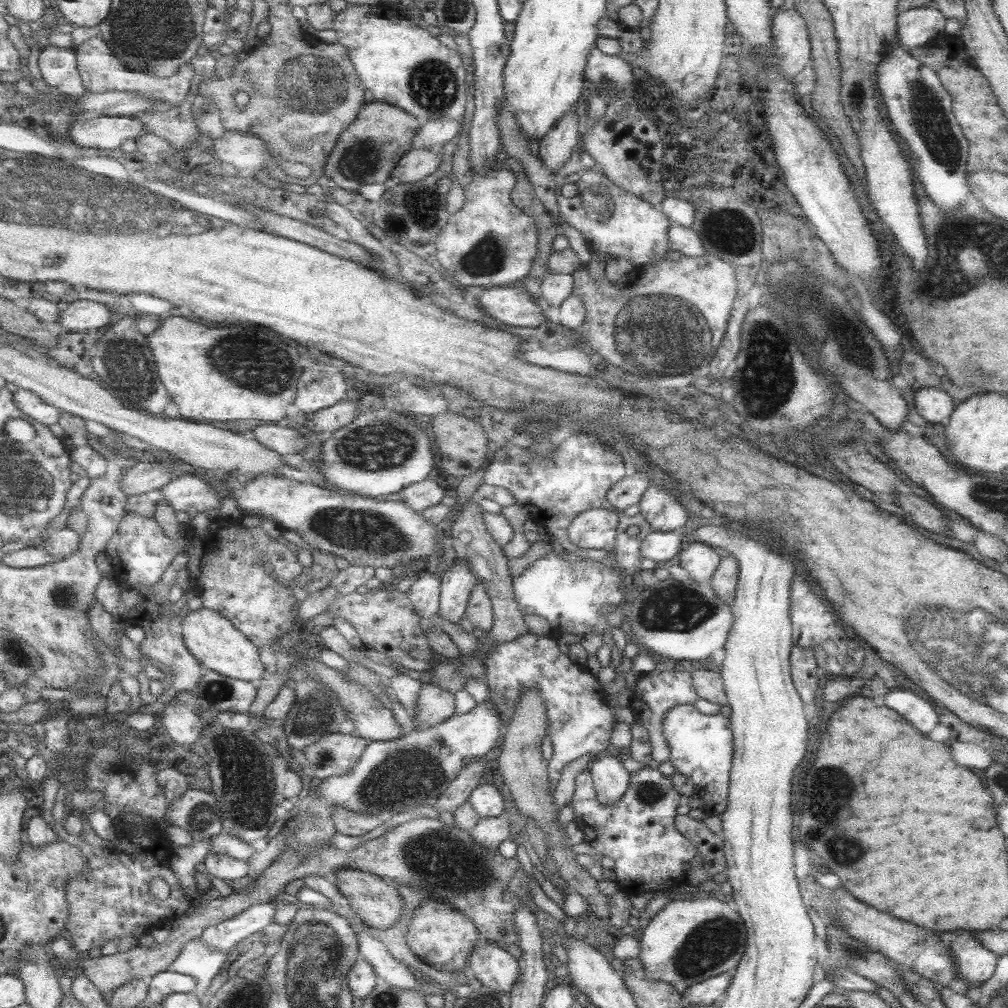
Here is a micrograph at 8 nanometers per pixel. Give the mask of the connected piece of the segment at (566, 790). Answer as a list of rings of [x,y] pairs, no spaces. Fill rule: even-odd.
[[[589,754],[589,756],[581,756],[581,758],[569,762],[569,764],[563,768],[563,772],[561,772],[561,776],[559,776],[559,784],[557,784],[557,788],[555,788],[555,802],[559,804],[559,810],[561,810],[563,806],[567,806],[567,804],[573,802],[573,796],[575,796],[575,792],[577,792],[579,776],[581,776],[587,768],[591,768],[593,762],[595,762],[595,756]]]

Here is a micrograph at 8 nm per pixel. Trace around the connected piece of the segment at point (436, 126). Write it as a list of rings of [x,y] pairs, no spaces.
[[[455,118],[431,120],[423,126],[423,130],[419,130],[419,136],[423,138],[423,144],[427,150],[443,152],[443,148],[457,138],[457,134],[461,132],[461,126],[463,126],[463,120],[455,120]]]

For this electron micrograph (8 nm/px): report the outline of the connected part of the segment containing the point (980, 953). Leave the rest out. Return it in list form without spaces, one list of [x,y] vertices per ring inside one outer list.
[[[961,932],[949,946],[955,968],[957,968],[957,978],[965,982],[965,986],[981,986],[985,984],[995,966],[997,966],[997,954],[991,950],[985,950],[979,942],[975,942],[973,936]]]

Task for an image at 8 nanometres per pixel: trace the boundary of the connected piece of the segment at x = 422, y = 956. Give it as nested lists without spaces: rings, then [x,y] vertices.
[[[431,898],[425,900],[425,904],[421,904],[419,912],[415,912],[407,934],[407,946],[421,962],[433,966],[435,970],[451,974],[461,974],[465,966],[469,968],[471,954],[479,950],[479,942],[481,942],[479,928],[477,924],[473,924],[469,916]]]

